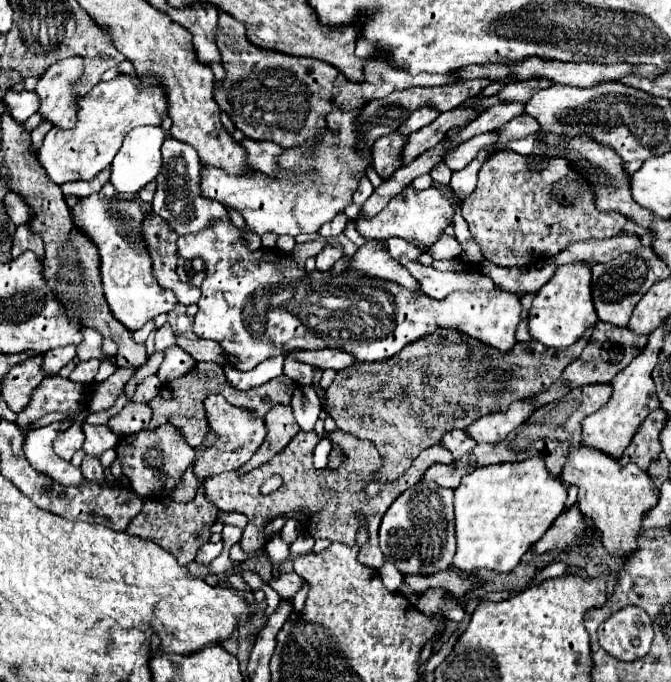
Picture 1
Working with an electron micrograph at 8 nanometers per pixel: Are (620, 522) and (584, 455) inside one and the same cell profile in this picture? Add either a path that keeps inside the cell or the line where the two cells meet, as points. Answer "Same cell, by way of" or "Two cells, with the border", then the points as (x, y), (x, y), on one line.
Same cell, by way of (616, 516)

